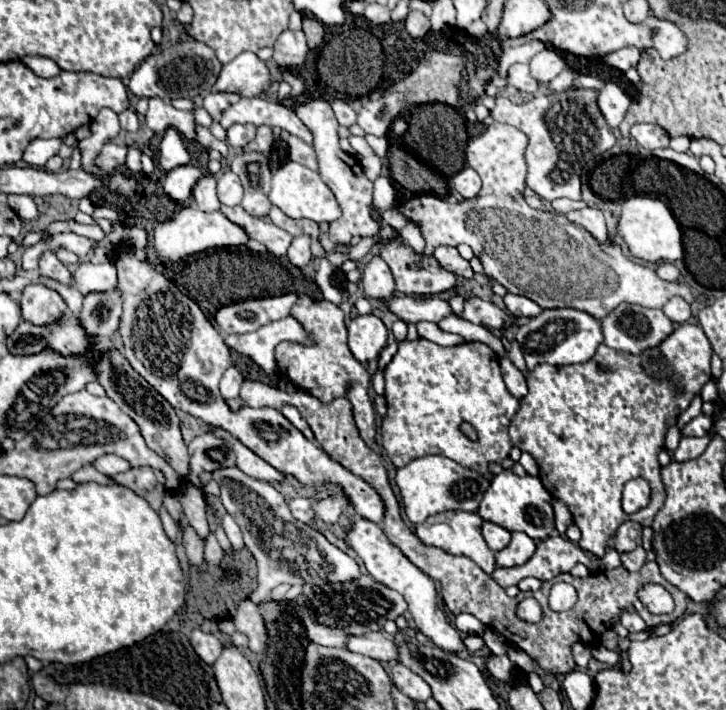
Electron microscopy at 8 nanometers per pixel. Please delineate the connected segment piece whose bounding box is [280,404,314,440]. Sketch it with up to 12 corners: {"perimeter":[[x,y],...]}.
{"perimeter":[[284,406],[280,412],[308,438],[314,440],[308,422],[296,406]]}

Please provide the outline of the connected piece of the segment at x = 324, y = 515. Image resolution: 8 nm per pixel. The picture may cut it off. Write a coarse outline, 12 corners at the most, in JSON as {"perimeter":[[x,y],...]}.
{"perimeter":[[338,492],[314,504],[316,516],[336,522],[350,506],[350,498]]}

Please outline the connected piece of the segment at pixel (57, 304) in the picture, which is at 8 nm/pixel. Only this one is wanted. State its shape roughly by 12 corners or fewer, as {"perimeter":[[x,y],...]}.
{"perimeter":[[48,286],[24,288],[20,308],[44,326],[64,314],[66,302]]}

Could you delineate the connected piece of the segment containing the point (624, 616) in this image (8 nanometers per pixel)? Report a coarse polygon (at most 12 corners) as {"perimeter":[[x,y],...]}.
{"perimeter":[[622,612],[620,624],[628,632],[646,630],[646,622],[636,612]]}

